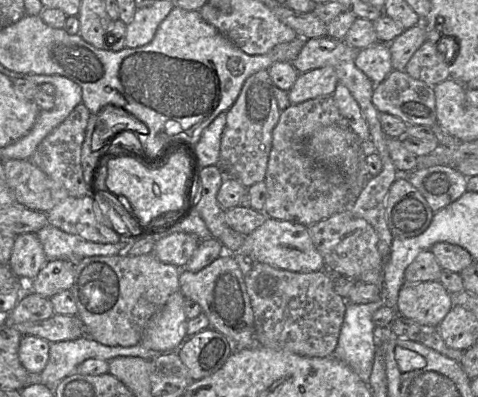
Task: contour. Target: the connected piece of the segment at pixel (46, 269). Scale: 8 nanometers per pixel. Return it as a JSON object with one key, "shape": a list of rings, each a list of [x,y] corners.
{"shape":[[[62,259],[47,261],[36,278],[27,282],[28,290],[50,299],[63,290],[71,289],[75,262]]]}

